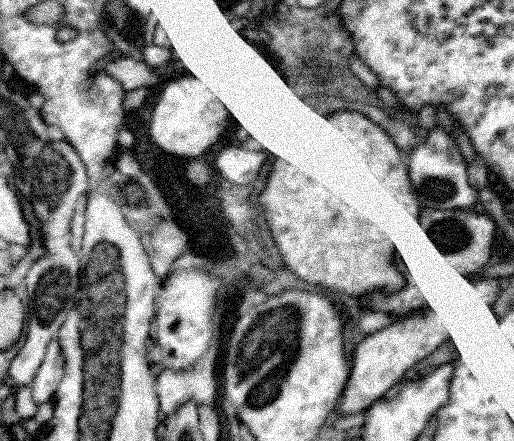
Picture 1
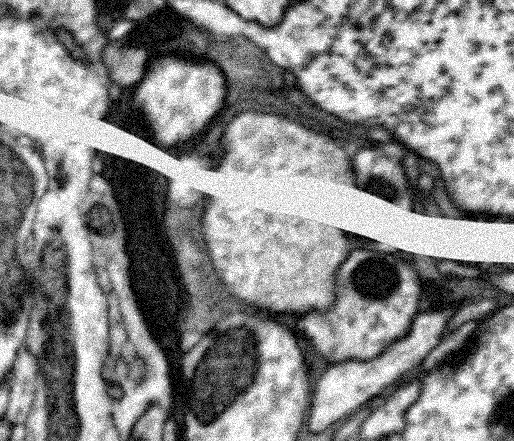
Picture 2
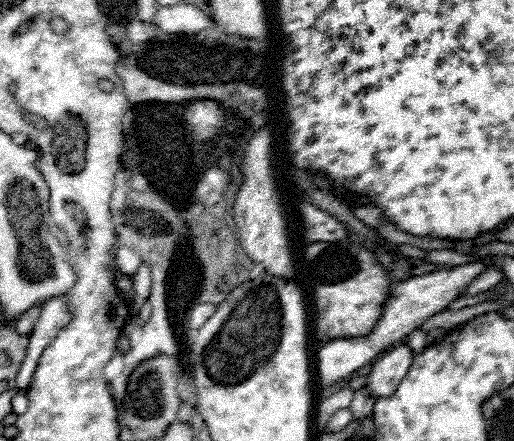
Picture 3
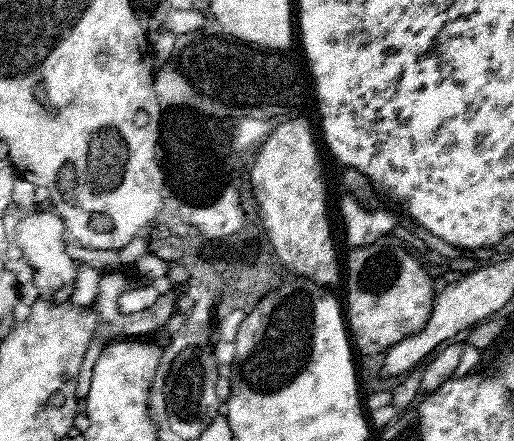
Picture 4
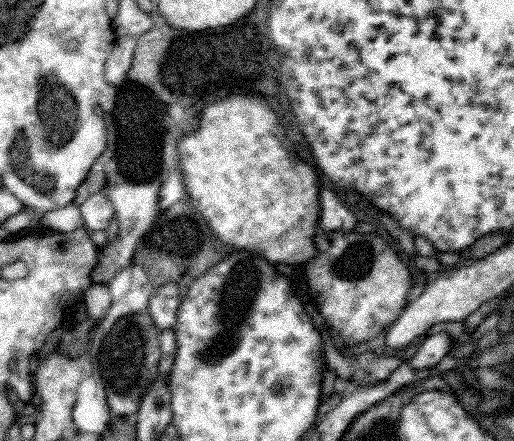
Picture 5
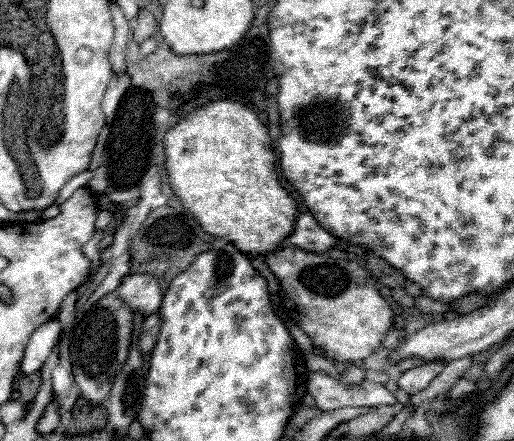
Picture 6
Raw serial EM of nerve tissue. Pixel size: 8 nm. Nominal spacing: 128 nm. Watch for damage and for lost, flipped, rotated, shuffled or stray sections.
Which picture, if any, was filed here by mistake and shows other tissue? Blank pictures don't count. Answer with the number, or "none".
none

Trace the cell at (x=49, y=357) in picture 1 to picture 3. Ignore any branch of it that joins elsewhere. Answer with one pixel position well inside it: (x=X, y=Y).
(x=54, y=317)

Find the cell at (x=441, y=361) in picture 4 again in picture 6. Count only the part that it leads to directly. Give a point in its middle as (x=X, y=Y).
(x=418, y=380)

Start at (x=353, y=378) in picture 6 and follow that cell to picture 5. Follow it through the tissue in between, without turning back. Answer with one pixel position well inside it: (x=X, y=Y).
(x=368, y=369)

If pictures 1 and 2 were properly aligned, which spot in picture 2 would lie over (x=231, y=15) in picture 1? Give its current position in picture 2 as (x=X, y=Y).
(x=176, y=18)

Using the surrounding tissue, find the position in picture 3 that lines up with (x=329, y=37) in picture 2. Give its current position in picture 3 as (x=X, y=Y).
(x=298, y=39)

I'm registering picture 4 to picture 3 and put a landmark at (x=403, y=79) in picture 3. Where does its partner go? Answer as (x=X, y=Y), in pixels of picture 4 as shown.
(x=445, y=76)

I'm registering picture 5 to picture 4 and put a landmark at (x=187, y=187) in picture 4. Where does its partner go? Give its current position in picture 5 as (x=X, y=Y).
(x=131, y=168)

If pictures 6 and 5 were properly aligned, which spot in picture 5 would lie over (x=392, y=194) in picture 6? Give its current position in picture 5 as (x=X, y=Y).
(x=400, y=158)

